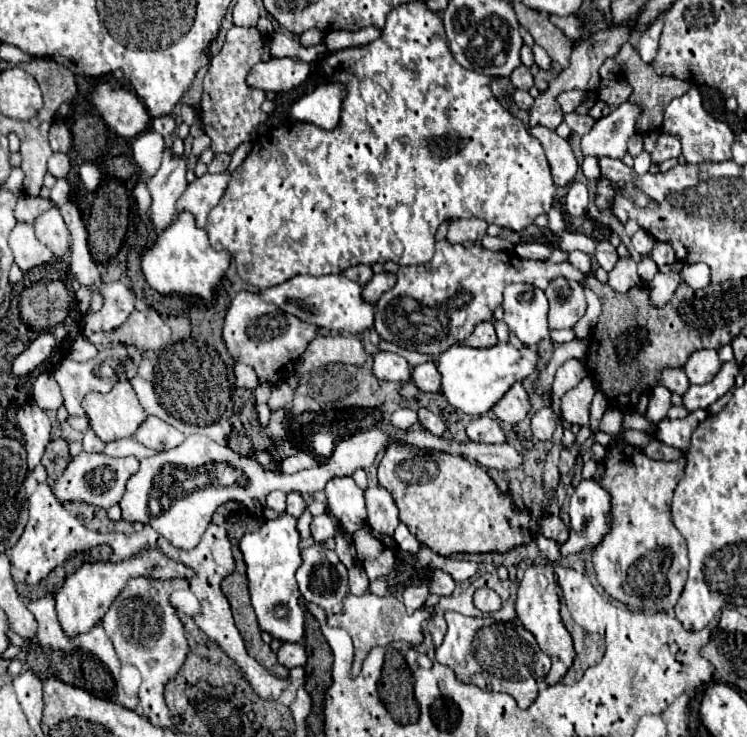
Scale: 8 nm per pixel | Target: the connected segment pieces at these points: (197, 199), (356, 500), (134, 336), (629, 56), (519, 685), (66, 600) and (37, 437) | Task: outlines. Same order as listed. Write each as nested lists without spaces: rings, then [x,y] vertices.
[[[206,172],[204,176],[196,178],[192,184],[188,184],[188,188],[178,198],[178,204],[176,204],[178,214],[188,210],[194,214],[198,228],[206,228],[208,212],[218,204],[220,196],[224,194],[228,178],[230,178],[230,174],[226,174],[226,172],[222,172],[222,174]]]
[[[334,478],[326,484],[328,508],[334,518],[338,518],[348,532],[356,532],[366,526],[366,506],[364,490],[352,478]]]
[[[152,308],[144,310],[144,312],[138,312],[134,310],[130,314],[130,318],[126,320],[126,324],[122,324],[120,328],[112,330],[112,332],[104,332],[104,334],[94,334],[92,338],[94,344],[132,344],[132,346],[138,346],[142,350],[162,350],[168,342],[170,342],[170,328],[166,326],[166,322],[160,318],[160,314]]]
[[[624,44],[624,46],[620,48],[620,52],[618,52],[618,56],[616,56],[616,58],[624,62],[622,76],[624,76],[624,78],[632,84],[632,88],[634,88],[634,92],[632,92],[630,100],[640,102],[640,104],[642,104],[642,108],[644,108],[644,110],[642,110],[642,116],[638,118],[636,130],[638,130],[640,134],[646,134],[646,132],[650,132],[650,130],[658,130],[658,128],[662,126],[662,116],[664,116],[664,108],[666,108],[666,104],[670,104],[670,100],[672,100],[672,98],[686,94],[686,92],[690,90],[690,86],[692,86],[692,84],[690,84],[690,82],[686,82],[686,80],[672,78],[672,76],[658,76],[658,74],[654,72],[654,68],[652,68],[652,66],[642,64],[642,60],[640,60],[638,52],[636,52],[630,44]]]
[[[446,612],[444,618],[448,632],[436,648],[436,660],[450,666],[460,682],[474,684],[482,690],[506,692],[520,708],[528,708],[536,700],[538,684],[550,670],[550,658],[518,620],[498,622],[494,618],[468,618],[458,612]]]
[[[148,550],[144,554],[138,554],[132,560],[126,562],[108,562],[108,564],[82,564],[74,574],[70,574],[64,582],[64,586],[56,592],[56,614],[64,633],[70,636],[80,636],[82,632],[90,632],[94,624],[102,620],[102,616],[108,612],[112,600],[120,594],[124,584],[130,578],[136,576],[154,576],[160,580],[178,578],[178,576],[192,576],[192,570],[184,564],[178,564],[174,560],[168,560],[158,550]]]
[[[28,402],[26,406],[22,406],[18,410],[18,424],[20,424],[24,438],[26,438],[28,468],[32,470],[36,464],[40,464],[44,448],[50,442],[52,422],[36,402]]]

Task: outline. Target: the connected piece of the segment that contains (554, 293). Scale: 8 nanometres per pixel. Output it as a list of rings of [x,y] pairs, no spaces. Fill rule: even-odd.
[[[556,278],[546,288],[546,296],[550,302],[548,324],[550,330],[566,330],[572,328],[586,312],[584,288],[576,280]]]

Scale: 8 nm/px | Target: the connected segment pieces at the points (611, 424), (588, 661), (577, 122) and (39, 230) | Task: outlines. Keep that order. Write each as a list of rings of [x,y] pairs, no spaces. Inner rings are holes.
[[[610,408],[610,410],[606,410],[606,414],[602,418],[600,430],[606,434],[616,434],[620,430],[620,424],[622,424],[622,412]]]
[[[562,602],[562,608],[560,608],[560,614],[562,614],[562,622],[564,626],[568,628],[568,632],[572,634],[574,638],[574,650],[576,650],[576,658],[574,658],[574,664],[572,668],[566,672],[566,676],[562,678],[562,684],[574,684],[578,682],[582,676],[584,676],[584,670],[588,666],[594,666],[596,662],[600,662],[602,654],[606,652],[606,644],[604,640],[598,636],[598,634],[588,634],[584,628],[580,628],[572,616],[570,616],[570,610],[568,606]]]
[[[566,114],[564,116],[564,122],[570,126],[570,130],[572,132],[576,132],[576,134],[586,134],[590,128],[592,128],[592,124],[594,124],[594,120],[590,118],[590,116],[578,116],[578,114]]]
[[[52,208],[48,212],[44,212],[42,216],[38,216],[36,224],[34,224],[36,236],[38,240],[48,246],[60,260],[70,262],[70,232],[66,222],[62,220],[58,208]]]

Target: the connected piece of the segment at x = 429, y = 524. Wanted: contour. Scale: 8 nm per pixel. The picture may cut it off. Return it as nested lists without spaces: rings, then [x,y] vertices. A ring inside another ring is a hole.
[[[392,442],[380,460],[378,480],[392,494],[400,510],[400,520],[408,530],[440,556],[460,552],[504,554],[528,544],[536,534],[552,538],[558,544],[568,540],[568,528],[558,514],[536,516],[530,510],[520,510],[510,492],[502,492],[482,466],[462,456]]]

